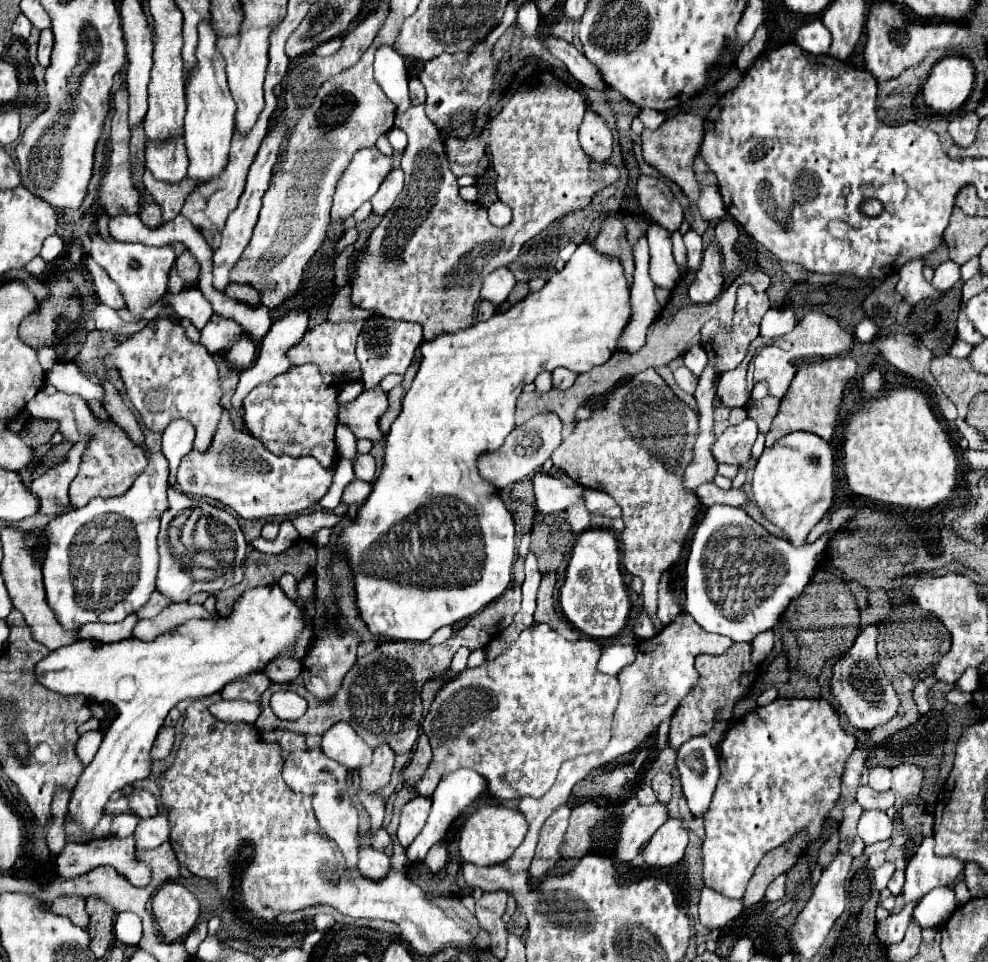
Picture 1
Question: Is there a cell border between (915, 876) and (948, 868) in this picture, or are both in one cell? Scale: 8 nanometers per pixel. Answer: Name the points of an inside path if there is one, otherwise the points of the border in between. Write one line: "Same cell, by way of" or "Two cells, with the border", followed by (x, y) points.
Same cell, by way of (912, 868)

